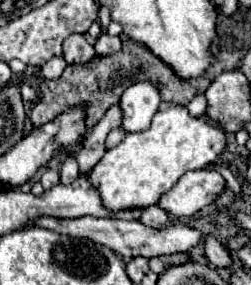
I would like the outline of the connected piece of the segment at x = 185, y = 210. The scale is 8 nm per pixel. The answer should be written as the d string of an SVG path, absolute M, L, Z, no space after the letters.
M187 171L157 205L173 217L191 217L205 205L211 205L215 199L219 199L223 189L225 179L219 171Z

